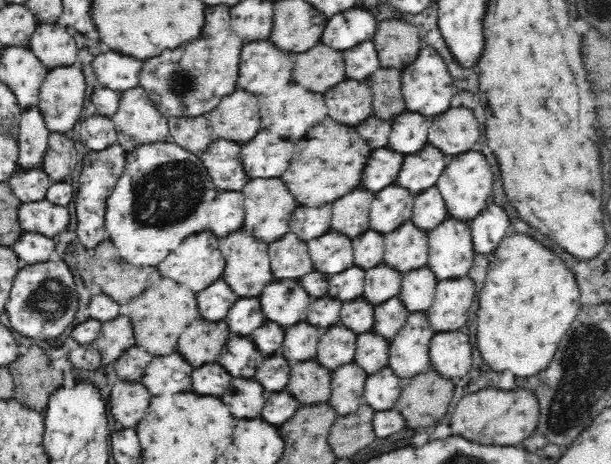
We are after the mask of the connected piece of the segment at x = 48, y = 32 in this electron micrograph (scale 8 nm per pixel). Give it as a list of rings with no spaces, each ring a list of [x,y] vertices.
[[[39,24],[29,43],[29,49],[51,71],[61,66],[73,66],[78,57],[75,40],[63,26]]]

